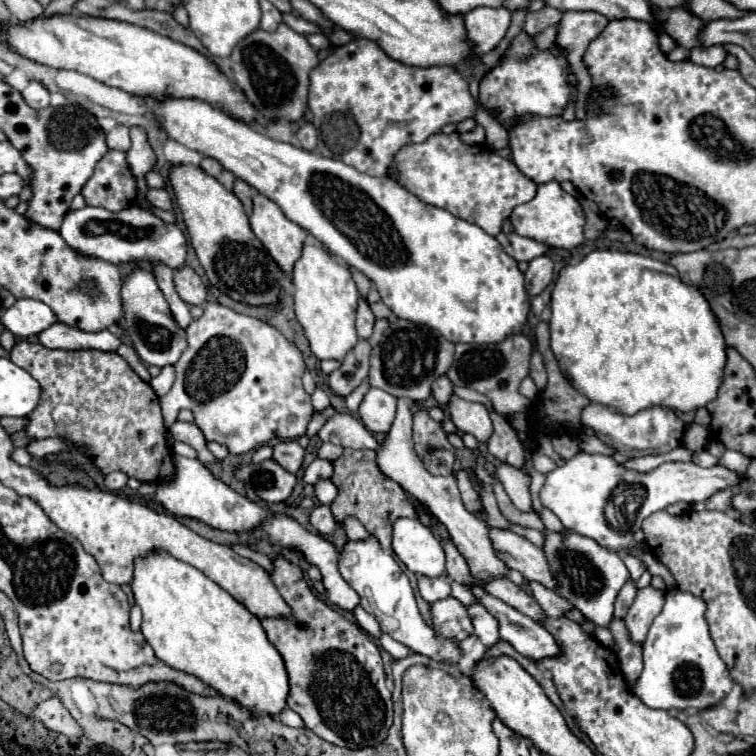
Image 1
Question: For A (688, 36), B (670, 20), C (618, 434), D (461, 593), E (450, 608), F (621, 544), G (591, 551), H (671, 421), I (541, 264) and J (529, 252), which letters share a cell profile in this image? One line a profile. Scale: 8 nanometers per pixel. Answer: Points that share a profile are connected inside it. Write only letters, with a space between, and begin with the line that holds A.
A B
C H
D
E
F
G
I
J

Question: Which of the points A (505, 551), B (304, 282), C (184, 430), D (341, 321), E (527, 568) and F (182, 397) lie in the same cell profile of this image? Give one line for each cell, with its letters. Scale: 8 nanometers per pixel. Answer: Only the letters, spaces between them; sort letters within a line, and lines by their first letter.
A E
B D
C
F

